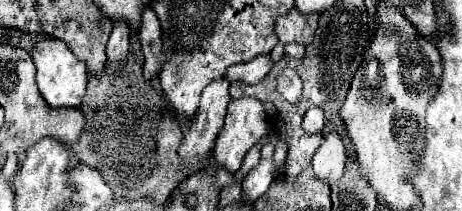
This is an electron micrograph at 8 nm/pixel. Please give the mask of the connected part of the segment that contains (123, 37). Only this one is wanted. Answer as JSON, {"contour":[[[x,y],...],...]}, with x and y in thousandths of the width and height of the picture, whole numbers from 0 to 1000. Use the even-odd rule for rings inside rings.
{"contour":[[[262,95],[249,104],[245,152],[232,199],[232,294],[245,303],[271,303],[271,275],[279,256],[279,123]]]}

